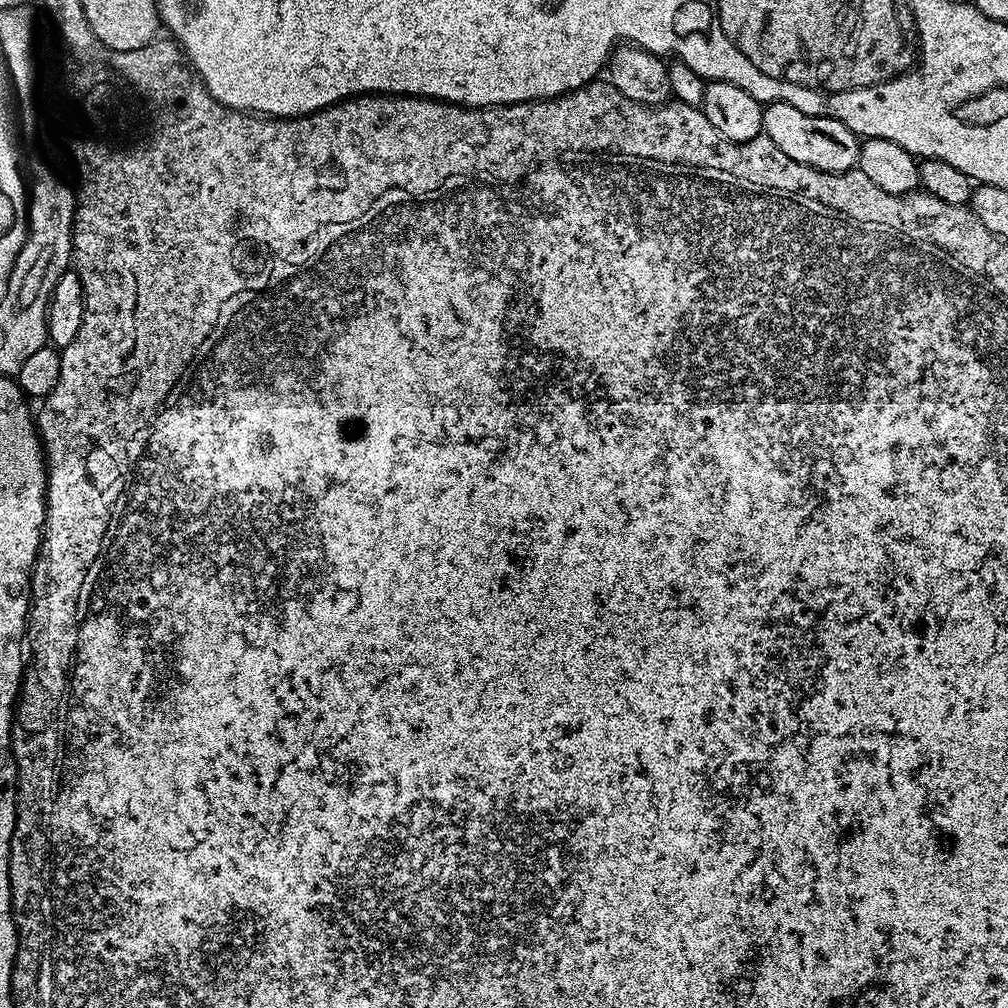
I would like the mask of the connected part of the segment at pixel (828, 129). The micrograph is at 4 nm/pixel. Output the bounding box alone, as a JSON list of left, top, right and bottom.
[763,100,861,172]

